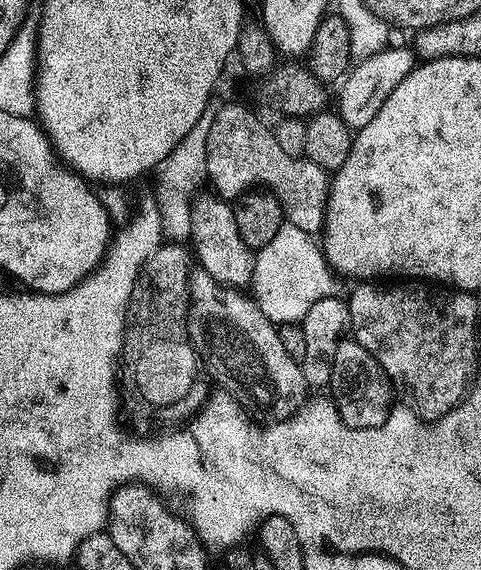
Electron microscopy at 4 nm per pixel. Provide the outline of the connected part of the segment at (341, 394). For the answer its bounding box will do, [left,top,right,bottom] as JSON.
[329,338,393,428]

